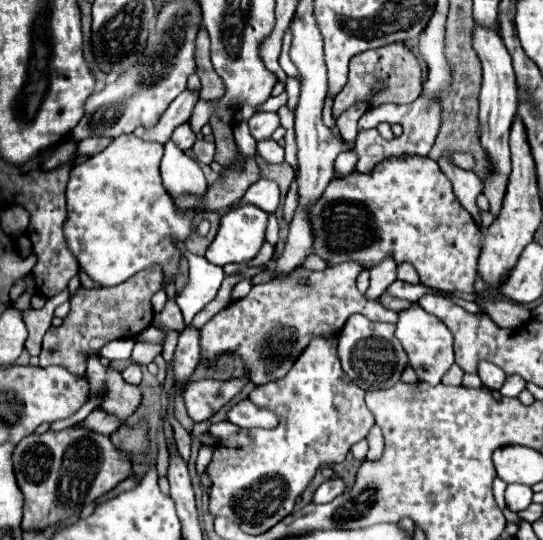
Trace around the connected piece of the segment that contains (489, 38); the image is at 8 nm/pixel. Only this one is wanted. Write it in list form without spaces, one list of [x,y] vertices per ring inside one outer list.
[[[476,25],[474,31],[474,49],[482,61],[484,69],[484,81],[482,81],[482,93],[480,93],[480,141],[482,147],[488,151],[492,169],[494,173],[488,177],[484,183],[484,195],[490,201],[490,211],[498,215],[502,197],[506,193],[506,183],[510,175],[510,147],[508,147],[508,135],[510,127],[516,119],[516,109],[518,109],[518,87],[516,87],[516,77],[512,71],[512,59],[506,51],[506,45],[502,43],[500,35],[496,35],[492,29],[484,29],[482,25]]]

